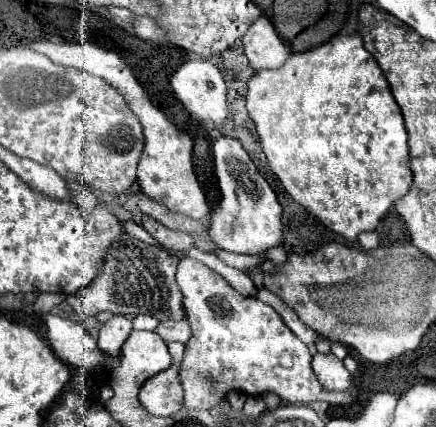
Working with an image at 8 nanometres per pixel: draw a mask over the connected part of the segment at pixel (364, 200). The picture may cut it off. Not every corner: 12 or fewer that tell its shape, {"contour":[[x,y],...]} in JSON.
{"contour":[[362,38],[248,80],[270,170],[358,240],[412,186]]}

